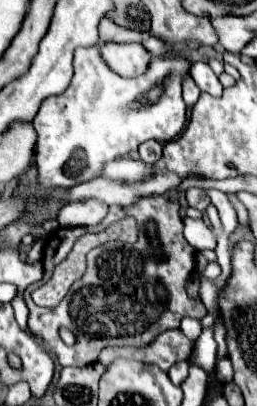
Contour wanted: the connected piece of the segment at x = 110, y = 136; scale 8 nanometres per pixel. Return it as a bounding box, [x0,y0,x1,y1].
[33,45,189,205]

